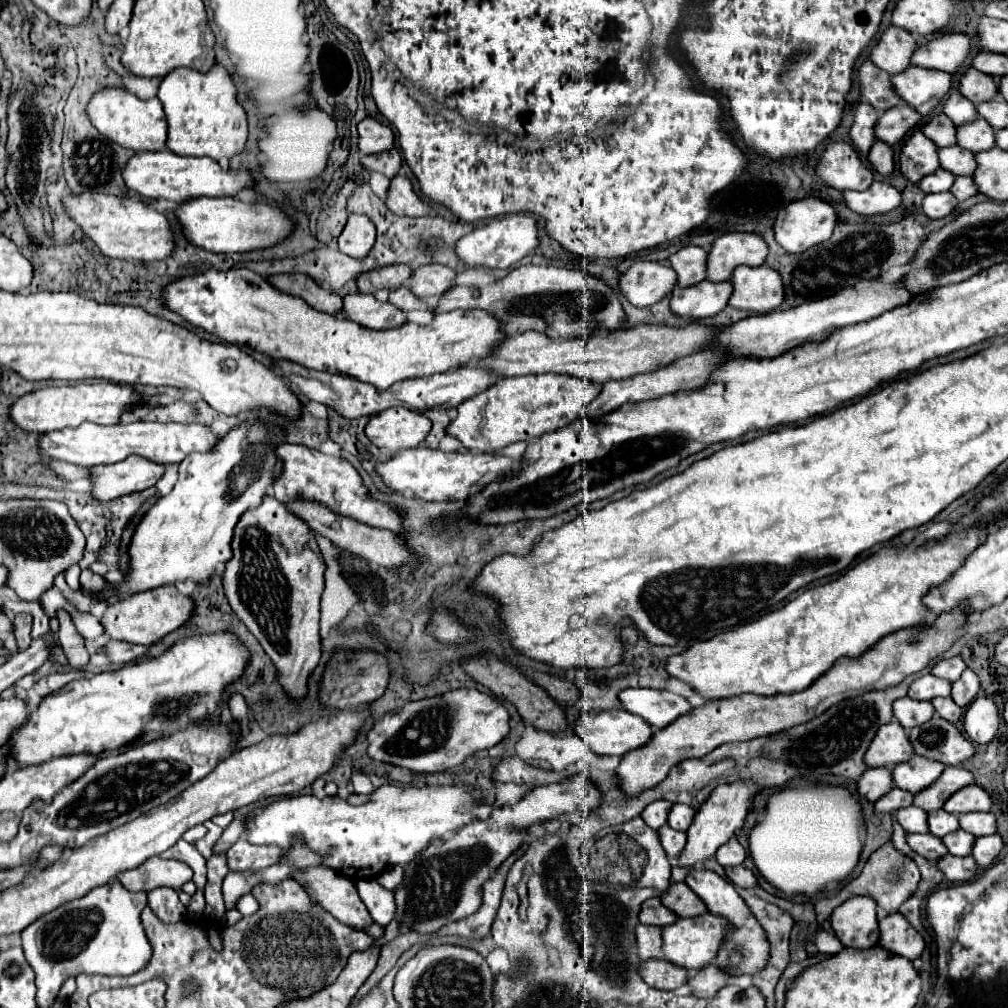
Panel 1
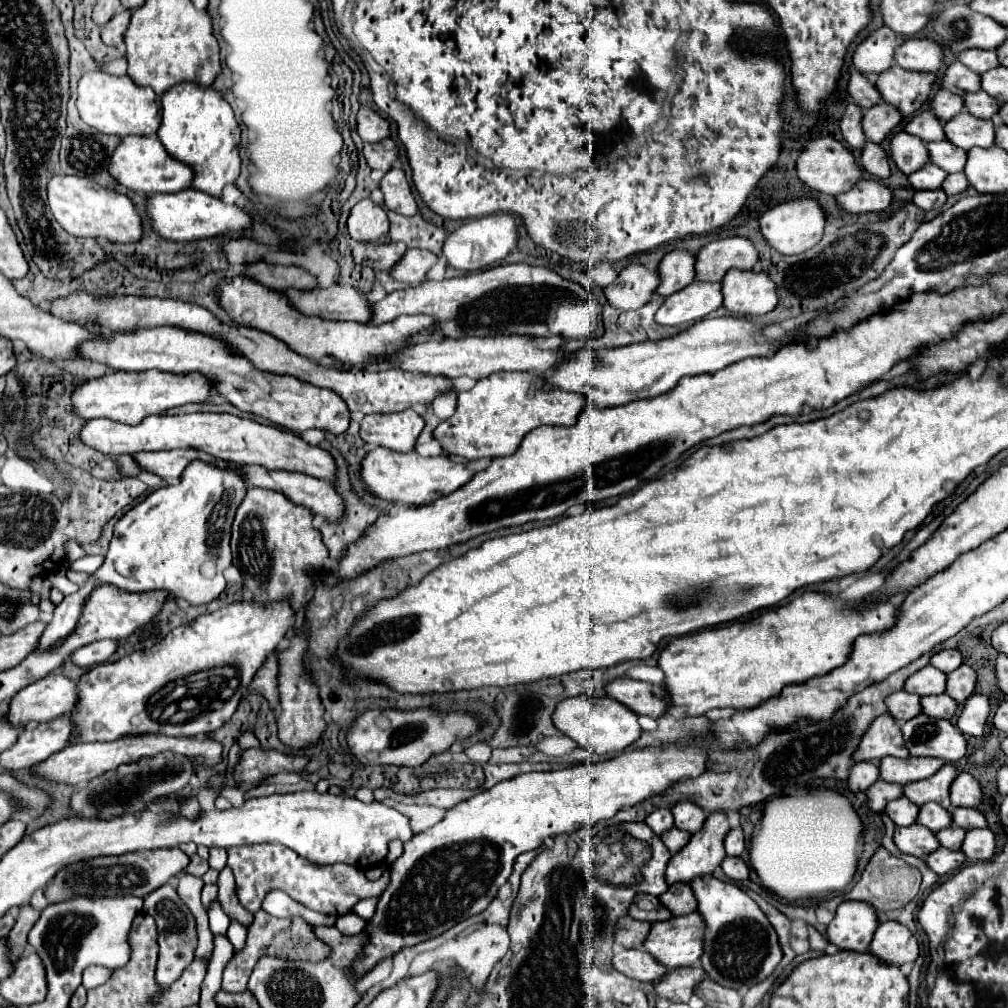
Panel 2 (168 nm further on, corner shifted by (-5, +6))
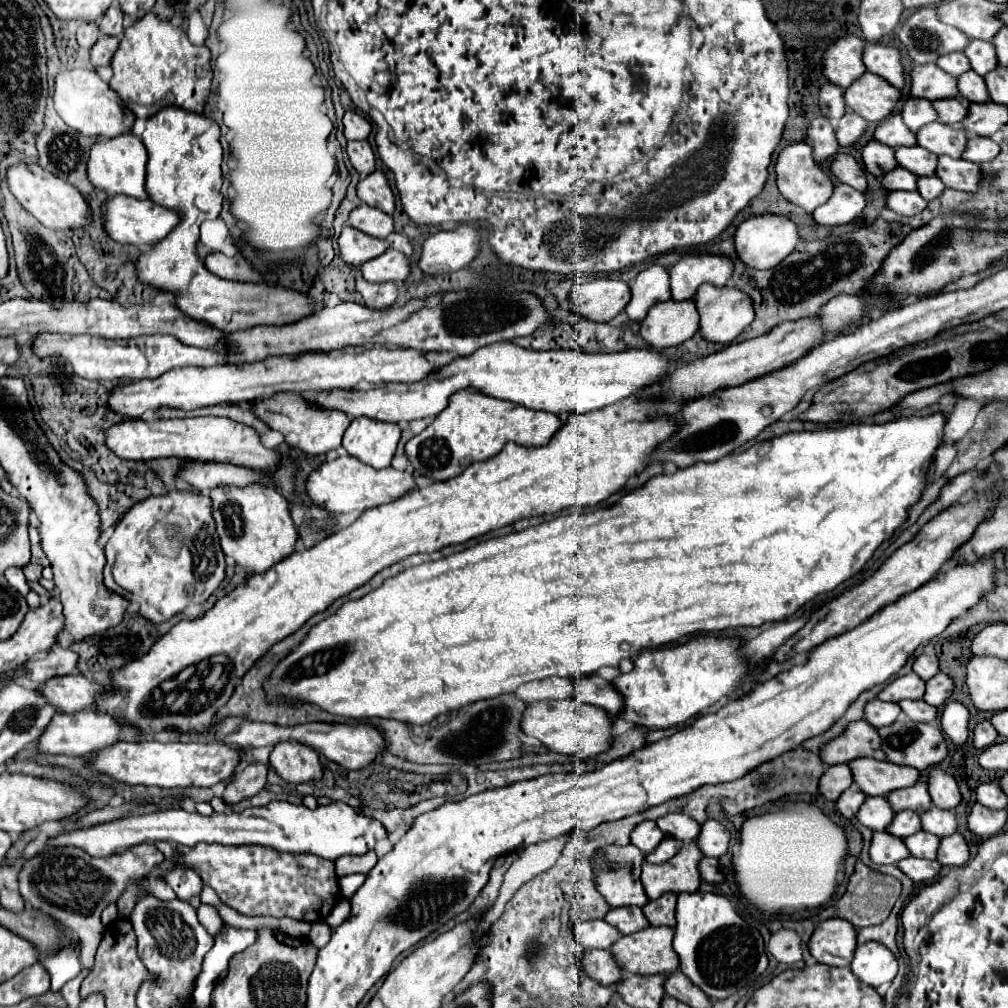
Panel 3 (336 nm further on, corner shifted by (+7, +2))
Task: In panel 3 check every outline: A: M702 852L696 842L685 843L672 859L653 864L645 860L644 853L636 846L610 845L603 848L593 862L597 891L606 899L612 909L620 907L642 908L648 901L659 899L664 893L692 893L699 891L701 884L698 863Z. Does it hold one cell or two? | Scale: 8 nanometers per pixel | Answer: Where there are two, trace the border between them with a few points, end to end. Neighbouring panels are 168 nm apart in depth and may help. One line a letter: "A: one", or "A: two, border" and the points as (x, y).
A: two, border (645, 860), (640, 865), (639, 881), (648, 900)

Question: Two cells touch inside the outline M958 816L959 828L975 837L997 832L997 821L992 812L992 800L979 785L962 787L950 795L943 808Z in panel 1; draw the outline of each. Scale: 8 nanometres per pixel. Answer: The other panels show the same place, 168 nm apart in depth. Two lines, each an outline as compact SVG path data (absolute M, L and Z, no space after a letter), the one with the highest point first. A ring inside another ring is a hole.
M971 784L950 795L942 809L957 816L968 812L992 812L992 800L987 791Z
M968 812L958 815L959 828L975 837L997 832L997 821L993 812Z

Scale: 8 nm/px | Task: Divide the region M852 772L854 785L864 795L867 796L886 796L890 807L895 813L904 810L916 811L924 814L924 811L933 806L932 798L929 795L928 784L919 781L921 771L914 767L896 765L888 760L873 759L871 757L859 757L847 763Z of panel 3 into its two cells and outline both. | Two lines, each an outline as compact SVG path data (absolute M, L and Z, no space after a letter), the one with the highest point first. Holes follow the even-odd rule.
M859 757L847 763L854 785L867 796L887 796L896 789L911 787L919 782L921 771L896 765L888 760Z
M924 781L916 782L911 787L896 789L886 796L890 807L895 813L904 810L916 811L924 814L924 811L933 806L929 795L928 784Z

